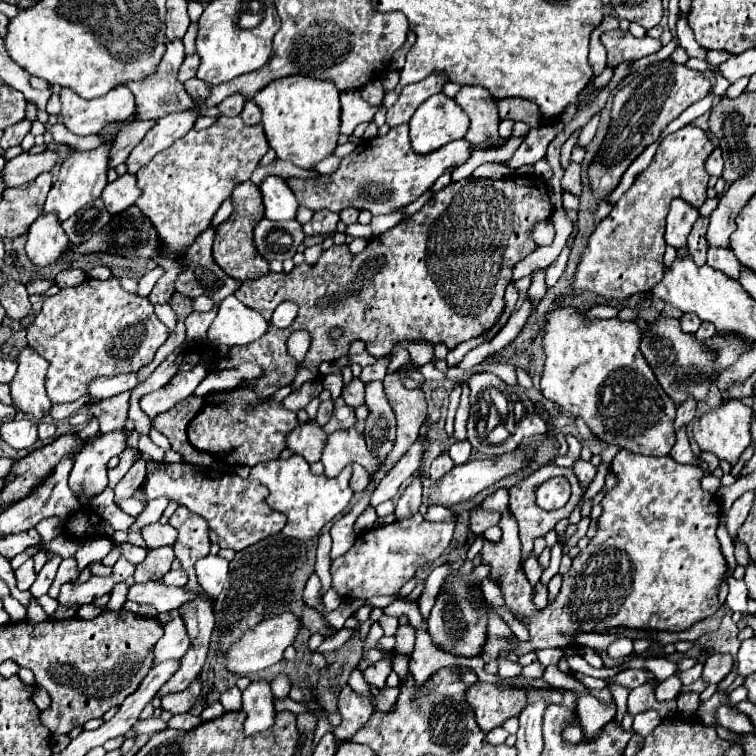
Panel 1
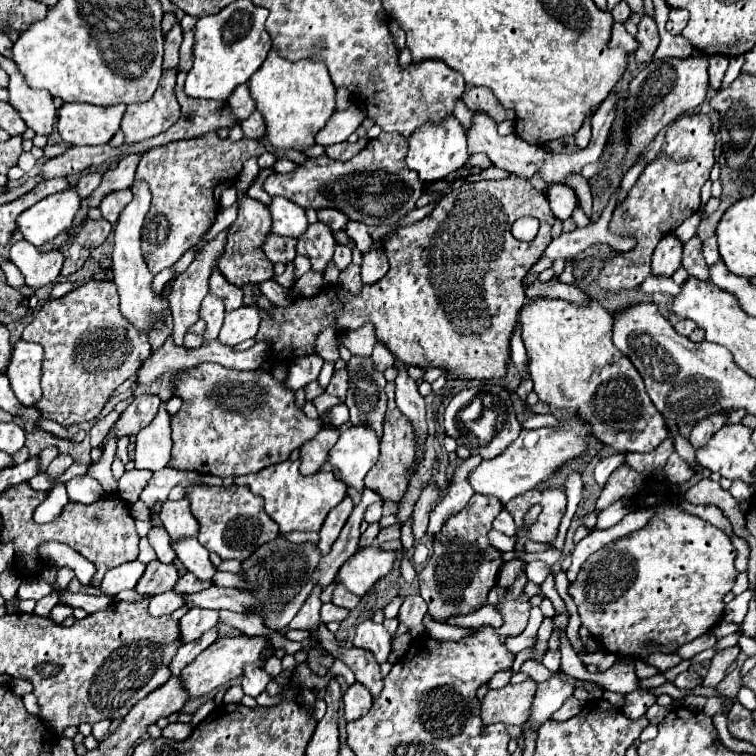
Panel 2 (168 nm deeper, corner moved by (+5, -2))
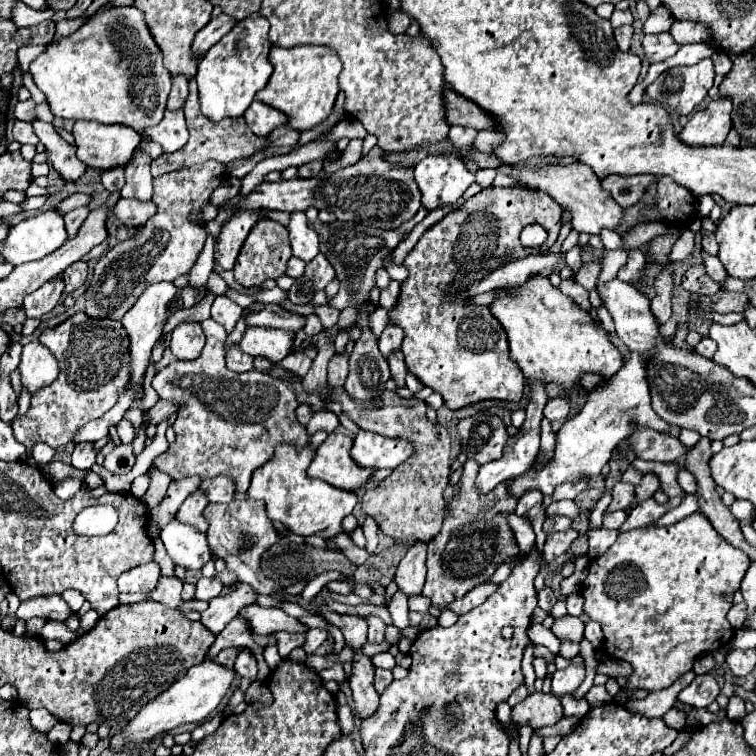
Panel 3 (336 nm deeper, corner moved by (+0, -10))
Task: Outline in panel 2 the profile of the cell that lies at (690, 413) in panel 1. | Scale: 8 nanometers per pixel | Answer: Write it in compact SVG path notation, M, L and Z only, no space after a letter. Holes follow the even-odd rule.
M666 438L666 442L662 442L662 446L658 446L654 452L650 453L625 453L626 462L640 474L652 474L656 470L662 470L668 456L672 454L674 444L672 438Z

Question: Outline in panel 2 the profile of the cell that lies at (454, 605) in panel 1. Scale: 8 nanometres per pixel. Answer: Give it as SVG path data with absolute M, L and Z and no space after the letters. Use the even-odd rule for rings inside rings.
M474 494L468 506L456 516L448 518L442 530L434 536L434 552L428 558L426 568L418 574L420 596L428 604L428 614L440 622L450 616L470 614L474 606L486 602L490 588L496 584L496 574L504 564L502 552L488 542L492 520L502 512L502 502L494 496Z

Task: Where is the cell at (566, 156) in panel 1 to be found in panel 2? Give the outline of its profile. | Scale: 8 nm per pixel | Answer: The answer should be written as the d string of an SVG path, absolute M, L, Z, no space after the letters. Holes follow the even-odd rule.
M554 184L548 188L548 200L550 200L550 208L554 212L554 216L564 222L566 218L572 216L578 200L572 188L562 186L562 184Z

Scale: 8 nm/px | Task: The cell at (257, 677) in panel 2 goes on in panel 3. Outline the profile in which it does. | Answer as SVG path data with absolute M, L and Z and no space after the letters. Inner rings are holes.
M241 652L235 660L235 670L241 678L255 682L257 680L257 660L255 660L255 656L249 654L249 652Z

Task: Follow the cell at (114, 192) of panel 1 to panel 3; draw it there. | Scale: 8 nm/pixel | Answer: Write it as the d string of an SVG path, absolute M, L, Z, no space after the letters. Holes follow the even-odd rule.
M121 198L115 206L113 206L113 214L119 218L121 224L125 224L127 228L145 224L153 214L155 214L155 204L153 202L137 202L137 200L129 200L129 198Z

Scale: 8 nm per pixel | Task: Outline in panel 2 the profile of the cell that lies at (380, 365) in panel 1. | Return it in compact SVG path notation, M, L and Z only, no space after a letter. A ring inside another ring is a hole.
M376 342L374 352L372 352L372 360L376 364L376 370L380 370L380 372L384 372L386 368L390 368L390 366L396 364L396 358L392 356L390 350L386 350L386 346L382 342Z

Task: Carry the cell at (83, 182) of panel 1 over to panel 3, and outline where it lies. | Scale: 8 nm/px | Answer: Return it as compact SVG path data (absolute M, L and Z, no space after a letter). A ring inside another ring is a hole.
M45 210L11 226L1 254L9 264L17 266L41 260L57 250L65 240L67 230L63 226L63 216L57 210Z

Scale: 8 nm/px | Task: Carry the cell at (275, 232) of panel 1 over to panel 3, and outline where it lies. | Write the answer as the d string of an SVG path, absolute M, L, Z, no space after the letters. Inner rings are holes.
M291 256L289 262L287 262L287 276L301 278L303 276L303 270L305 270L305 262L299 260L299 258L295 258L295 256Z

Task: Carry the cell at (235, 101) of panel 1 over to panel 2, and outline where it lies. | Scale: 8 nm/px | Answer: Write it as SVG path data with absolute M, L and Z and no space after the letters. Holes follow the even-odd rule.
M238 86L238 90L234 90L234 94L230 96L228 104L230 104L230 108L234 110L234 114L240 122L246 120L256 110L256 102L252 100L248 86Z

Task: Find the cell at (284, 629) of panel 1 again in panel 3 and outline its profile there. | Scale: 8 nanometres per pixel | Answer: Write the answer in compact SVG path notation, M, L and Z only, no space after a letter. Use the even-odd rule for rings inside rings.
M203 660L201 664L191 666L191 670L187 670L187 674L181 680L177 680L169 690L159 694L149 704L145 704L141 708L141 712L119 734L115 734L111 738L111 748L121 750L127 746L135 746L143 740L151 740L159 732L173 730L185 722L195 722L195 724L203 722L221 704L221 700L225 698L225 694L231 688L235 676L237 676L237 672L233 666L217 664L213 660Z

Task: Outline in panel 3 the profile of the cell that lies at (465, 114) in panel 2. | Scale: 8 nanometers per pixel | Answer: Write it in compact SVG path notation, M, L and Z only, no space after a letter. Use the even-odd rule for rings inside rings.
M486 168L479 170L475 175L475 181L483 188L492 186L492 183L496 177L496 170L492 168Z

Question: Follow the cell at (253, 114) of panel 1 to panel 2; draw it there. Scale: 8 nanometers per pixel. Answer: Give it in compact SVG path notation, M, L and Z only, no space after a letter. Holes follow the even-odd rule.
M260 112L250 114L250 118L246 122L240 122L246 138L262 138L266 134L266 124L264 124L264 116Z

